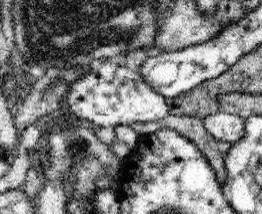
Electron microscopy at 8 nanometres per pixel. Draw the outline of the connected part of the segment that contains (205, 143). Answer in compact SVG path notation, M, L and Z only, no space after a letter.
M171 115L157 121L143 121L143 123L132 123L131 128L139 135L150 135L159 129L174 129L181 135L190 139L201 153L209 160L209 164L215 170L217 181L221 185L227 179L227 168L225 168L225 158L217 148L217 142L209 130L203 125L201 119L189 115Z

